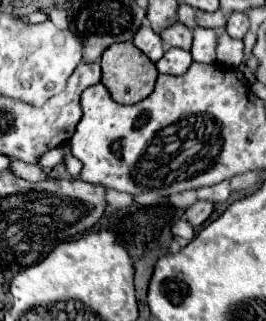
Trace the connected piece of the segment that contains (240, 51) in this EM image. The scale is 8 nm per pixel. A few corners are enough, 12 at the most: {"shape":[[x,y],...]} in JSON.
{"shape":[[218,34],[216,62],[240,66],[244,58],[242,40]]}

